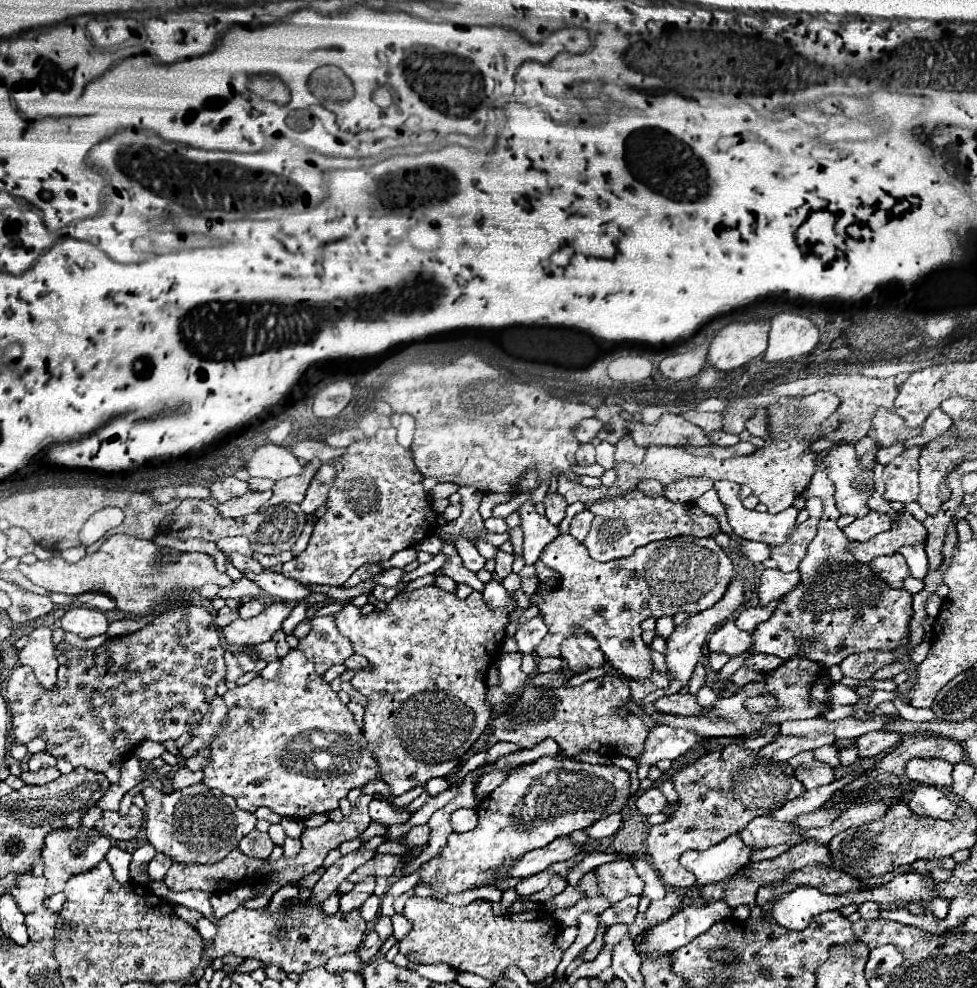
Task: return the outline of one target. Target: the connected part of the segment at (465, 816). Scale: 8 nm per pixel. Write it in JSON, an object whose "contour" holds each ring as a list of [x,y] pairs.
{"contour":[[[456,809],[452,813],[452,827],[454,831],[462,833],[462,831],[470,831],[476,827],[478,823],[478,815],[476,815],[476,809]]]}

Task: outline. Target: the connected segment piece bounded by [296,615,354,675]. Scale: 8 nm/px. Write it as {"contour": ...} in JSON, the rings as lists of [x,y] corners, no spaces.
{"contour":[[[314,617],[312,631],[296,645],[316,665],[316,673],[324,675],[332,665],[344,663],[354,651],[350,641],[336,629],[334,617]]]}

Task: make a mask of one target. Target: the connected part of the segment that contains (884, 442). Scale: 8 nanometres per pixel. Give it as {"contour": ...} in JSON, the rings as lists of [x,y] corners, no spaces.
{"contour":[[[884,409],[876,411],[874,431],[876,431],[876,441],[880,443],[880,447],[890,447],[890,445],[906,441],[918,433],[918,431],[910,429],[896,413],[884,411]]]}

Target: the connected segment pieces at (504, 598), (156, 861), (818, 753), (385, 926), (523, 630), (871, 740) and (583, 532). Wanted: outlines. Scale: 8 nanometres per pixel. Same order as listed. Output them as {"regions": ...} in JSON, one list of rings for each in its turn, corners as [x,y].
{"regions":[[[[490,581],[490,583],[486,583],[486,589],[484,589],[484,603],[490,607],[490,609],[498,609],[498,607],[508,607],[510,603],[514,603],[516,599],[514,599],[514,595],[512,593],[508,593],[504,587],[502,587],[502,583],[498,583],[498,581]]],[[[156,853],[156,857],[154,857],[154,859],[150,861],[150,865],[148,865],[148,877],[150,877],[152,881],[164,881],[166,871],[170,869],[170,865],[172,865],[172,861],[170,861],[166,855]]],[[[826,745],[826,747],[820,747],[820,749],[814,749],[814,757],[830,767],[838,767],[840,765],[840,759],[838,759],[838,751],[832,747],[832,745]]],[[[378,917],[376,925],[374,925],[374,931],[380,935],[382,941],[386,941],[392,935],[392,921],[390,921],[390,917]]],[[[534,617],[526,623],[522,623],[514,635],[516,643],[518,643],[518,653],[522,655],[532,655],[536,651],[536,647],[540,645],[540,641],[544,639],[544,635],[548,633],[542,617]]],[[[874,731],[874,733],[866,733],[858,739],[856,747],[860,751],[860,757],[876,757],[882,751],[886,751],[888,747],[896,745],[902,737],[898,733],[884,733],[884,731]]],[[[584,509],[582,513],[578,513],[578,515],[572,519],[570,535],[576,537],[578,541],[584,541],[586,535],[588,535],[588,531],[590,531],[590,523],[592,523],[592,519],[594,519],[594,515],[592,515],[588,509]]]]}

